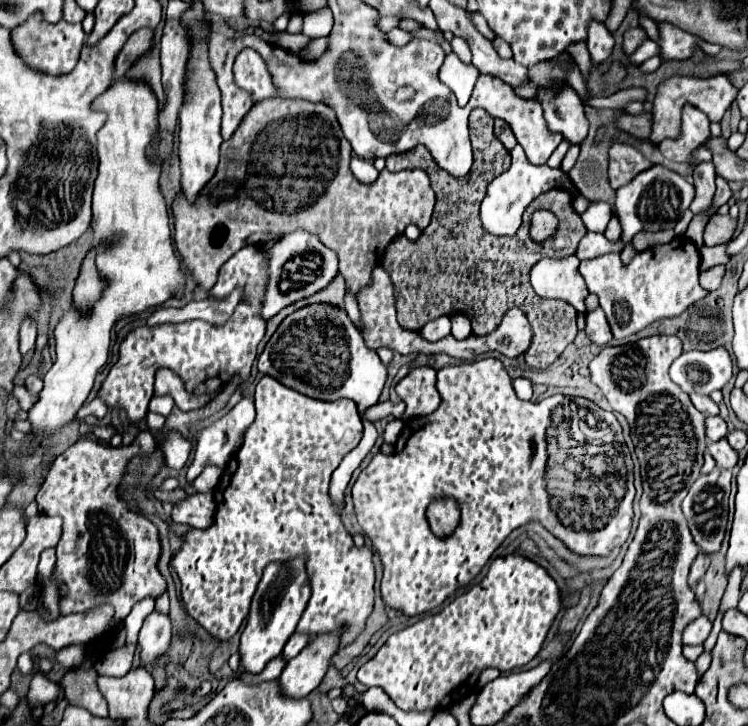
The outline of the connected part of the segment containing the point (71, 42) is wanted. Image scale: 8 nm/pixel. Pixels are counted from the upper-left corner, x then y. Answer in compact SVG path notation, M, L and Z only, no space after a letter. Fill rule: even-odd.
M37 13L29 17L29 21L17 29L13 29L13 47L15 51L29 63L29 67L49 73L49 75L65 75L71 73L79 61L79 51L85 41L85 33L81 29L81 23L67 23L59 21L55 25L49 25L43 21Z

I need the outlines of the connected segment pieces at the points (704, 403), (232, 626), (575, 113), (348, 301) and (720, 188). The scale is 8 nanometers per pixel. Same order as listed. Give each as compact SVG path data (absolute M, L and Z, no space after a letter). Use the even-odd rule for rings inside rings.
M693 393L691 395L691 403L703 413L703 415L719 415L719 407L711 401L711 397L707 397L707 395L697 395L697 393Z
M265 375L255 387L255 411L257 419L245 431L243 447L227 463L225 473L221 475L221 481L213 491L213 499L217 505L213 525L207 529L189 531L183 537L183 547L174 554L170 562L181 579L183 607L207 633L211 633L219 641L227 641L239 631L243 619L247 617L251 597L257 589L265 565L271 561L287 561L291 557L305 555L308 559L306 569L313 595L297 624L297 631L317 637L345 625L341 637L341 647L345 647L363 631L375 599L373 551L369 547L355 547L352 535L346 531L339 519L339 509L329 497L331 473L337 469L345 453L351 451L363 435L363 423L359 419L357 407L349 399L325 403L305 397L289 387L283 387L277 379ZM239 469L247 471L247 477L237 475Z
M563 87L559 93L541 91L541 105L545 121L553 133L561 133L571 145L581 145L589 133L589 121L583 113L583 103L571 87Z
M345 295L345 309L347 309L347 315L353 319L353 323L355 323L355 327L357 329L363 329L363 325L361 325L361 319L359 319L359 307L357 307L357 299L353 297L353 295Z
M717 175L717 193L715 193L715 203L713 205L721 207L729 201L729 197L731 197L731 189L729 189L727 181L721 175Z

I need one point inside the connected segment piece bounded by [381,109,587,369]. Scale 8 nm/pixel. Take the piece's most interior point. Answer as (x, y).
(455, 267)

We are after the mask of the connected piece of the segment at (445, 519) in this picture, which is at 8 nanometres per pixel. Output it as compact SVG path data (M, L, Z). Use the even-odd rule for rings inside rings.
M443 497L443 499L435 499L429 507L427 507L427 519L429 519L429 527L435 535L441 535L441 539L449 537L457 523L459 523L459 507L455 499Z

